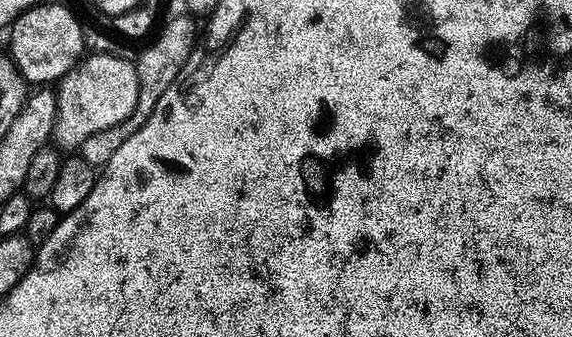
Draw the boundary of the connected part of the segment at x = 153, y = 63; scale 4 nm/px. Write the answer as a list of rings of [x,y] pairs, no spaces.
[[[174,17],[163,29],[161,26],[157,30],[156,36],[149,42],[151,45],[139,57],[136,57],[138,82],[140,83],[140,95],[136,99],[136,107],[132,111],[132,115],[128,115],[128,119],[124,119],[124,123],[120,123],[108,131],[96,131],[96,135],[84,139],[84,143],[80,147],[80,156],[89,165],[95,167],[106,165],[108,159],[112,159],[112,155],[116,155],[116,150],[129,137],[136,135],[136,131],[140,131],[140,127],[144,127],[144,123],[148,123],[148,115],[152,115],[156,103],[160,103],[160,95],[164,95],[164,91],[168,91],[168,87],[172,87],[172,83],[180,75],[184,63],[188,63],[190,52],[196,48],[196,40],[194,41],[194,25],[189,21],[191,18],[186,17]]]

